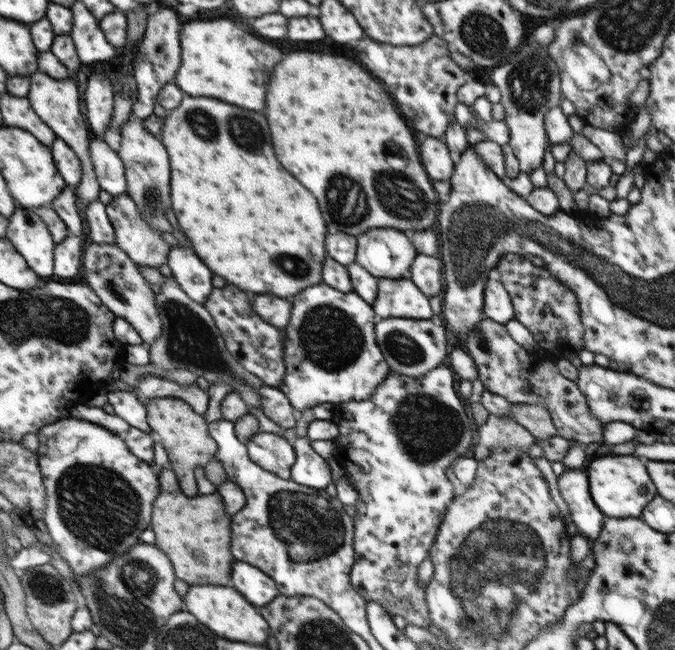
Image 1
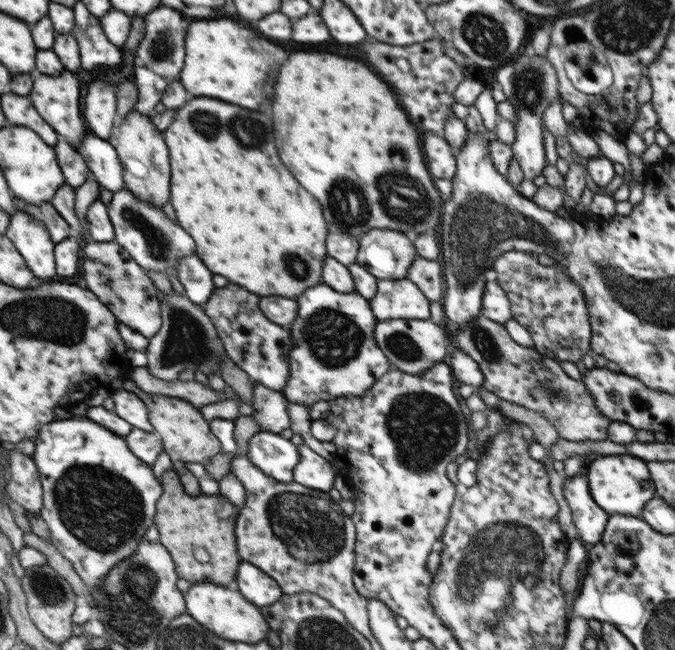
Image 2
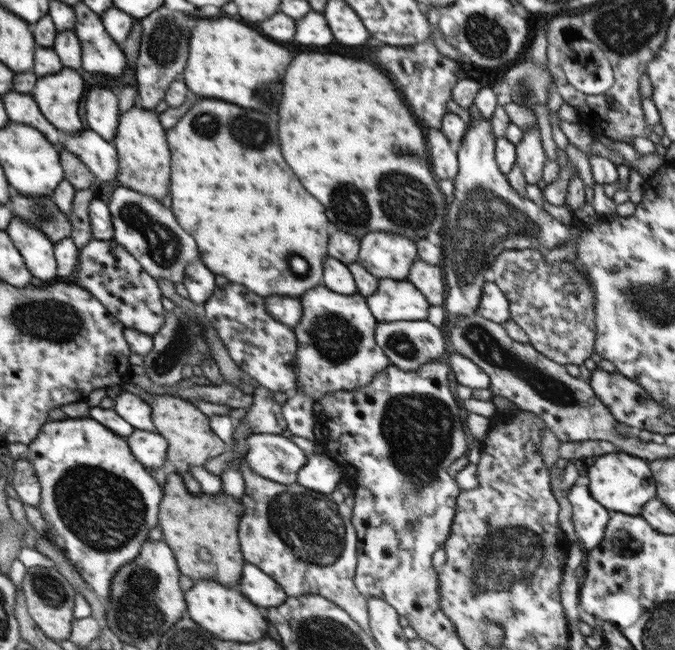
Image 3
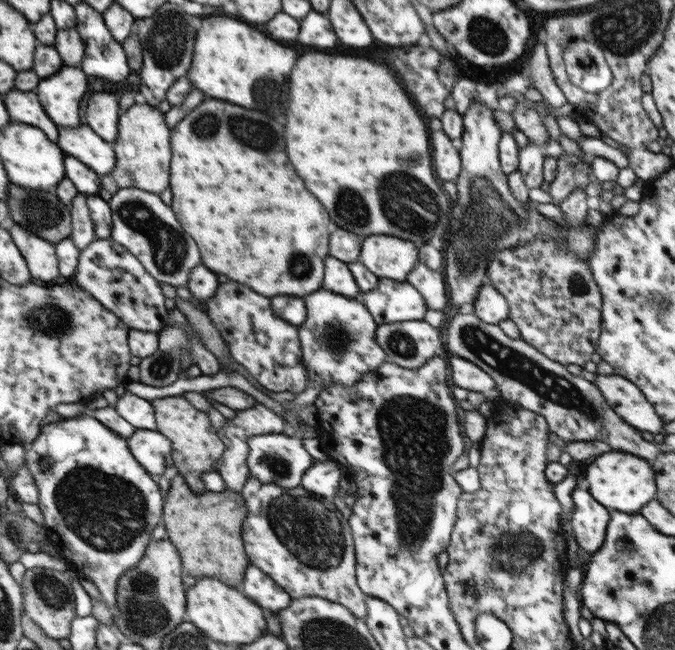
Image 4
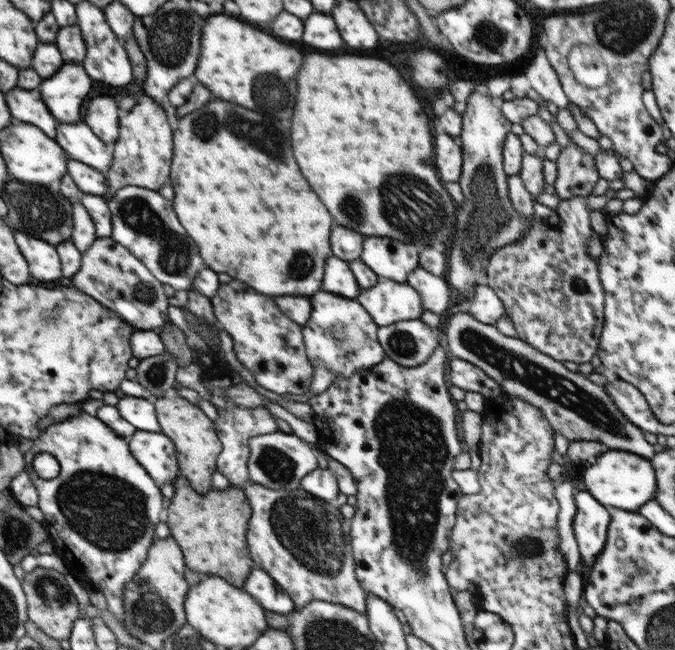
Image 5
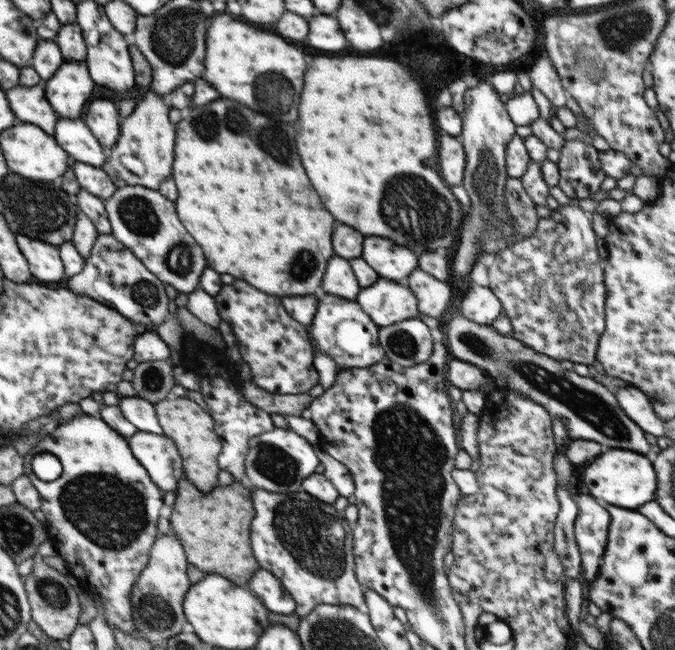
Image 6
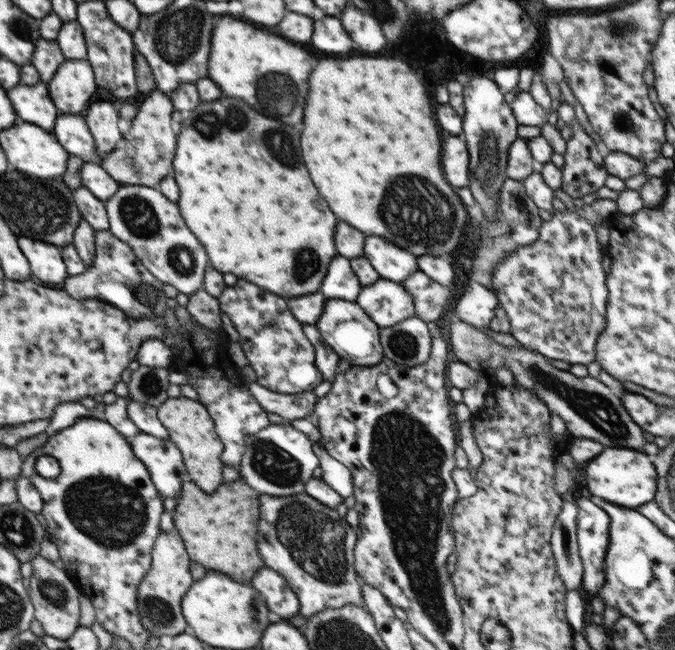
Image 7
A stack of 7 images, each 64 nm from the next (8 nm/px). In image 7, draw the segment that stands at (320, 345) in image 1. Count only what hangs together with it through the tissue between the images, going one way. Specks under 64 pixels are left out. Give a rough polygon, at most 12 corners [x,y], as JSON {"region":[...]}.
{"region":[[325,299],[316,324],[351,366],[384,358],[380,327],[357,302]]}

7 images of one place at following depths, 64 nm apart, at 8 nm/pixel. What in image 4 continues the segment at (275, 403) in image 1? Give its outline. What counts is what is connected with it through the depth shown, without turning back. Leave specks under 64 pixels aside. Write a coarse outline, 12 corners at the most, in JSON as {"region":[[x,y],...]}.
{"region":[[259,401],[237,410],[217,434],[217,471],[241,492],[251,472],[247,440],[282,433],[284,417]]}

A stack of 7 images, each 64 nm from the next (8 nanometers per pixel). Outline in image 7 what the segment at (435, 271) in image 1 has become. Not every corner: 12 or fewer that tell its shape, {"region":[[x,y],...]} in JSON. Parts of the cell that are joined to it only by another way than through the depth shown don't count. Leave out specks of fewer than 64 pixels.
{"region":[[424,271],[402,286],[412,296],[415,316],[434,322],[448,306],[450,290]]}

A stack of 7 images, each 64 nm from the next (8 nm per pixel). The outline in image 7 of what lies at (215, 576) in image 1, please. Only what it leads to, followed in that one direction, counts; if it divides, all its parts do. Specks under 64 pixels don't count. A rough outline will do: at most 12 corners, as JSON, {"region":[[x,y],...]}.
{"region":[[185,480],[174,524],[190,558],[250,582],[259,495]]}

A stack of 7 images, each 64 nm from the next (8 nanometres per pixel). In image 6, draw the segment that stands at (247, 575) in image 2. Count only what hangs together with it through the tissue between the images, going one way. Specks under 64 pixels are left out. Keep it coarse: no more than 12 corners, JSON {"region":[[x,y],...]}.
{"region":[[268,570],[248,586],[271,613],[292,615],[296,601]]}

